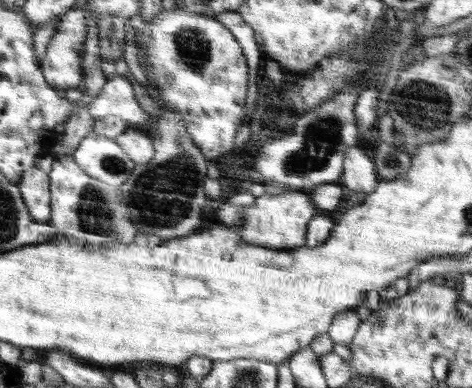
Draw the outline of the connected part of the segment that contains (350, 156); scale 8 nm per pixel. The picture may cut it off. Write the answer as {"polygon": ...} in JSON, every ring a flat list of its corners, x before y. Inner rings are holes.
{"polygon":[[358,145,346,149,339,182,346,189,347,195,357,192,368,195,374,191,379,181,370,151,365,151]]}

